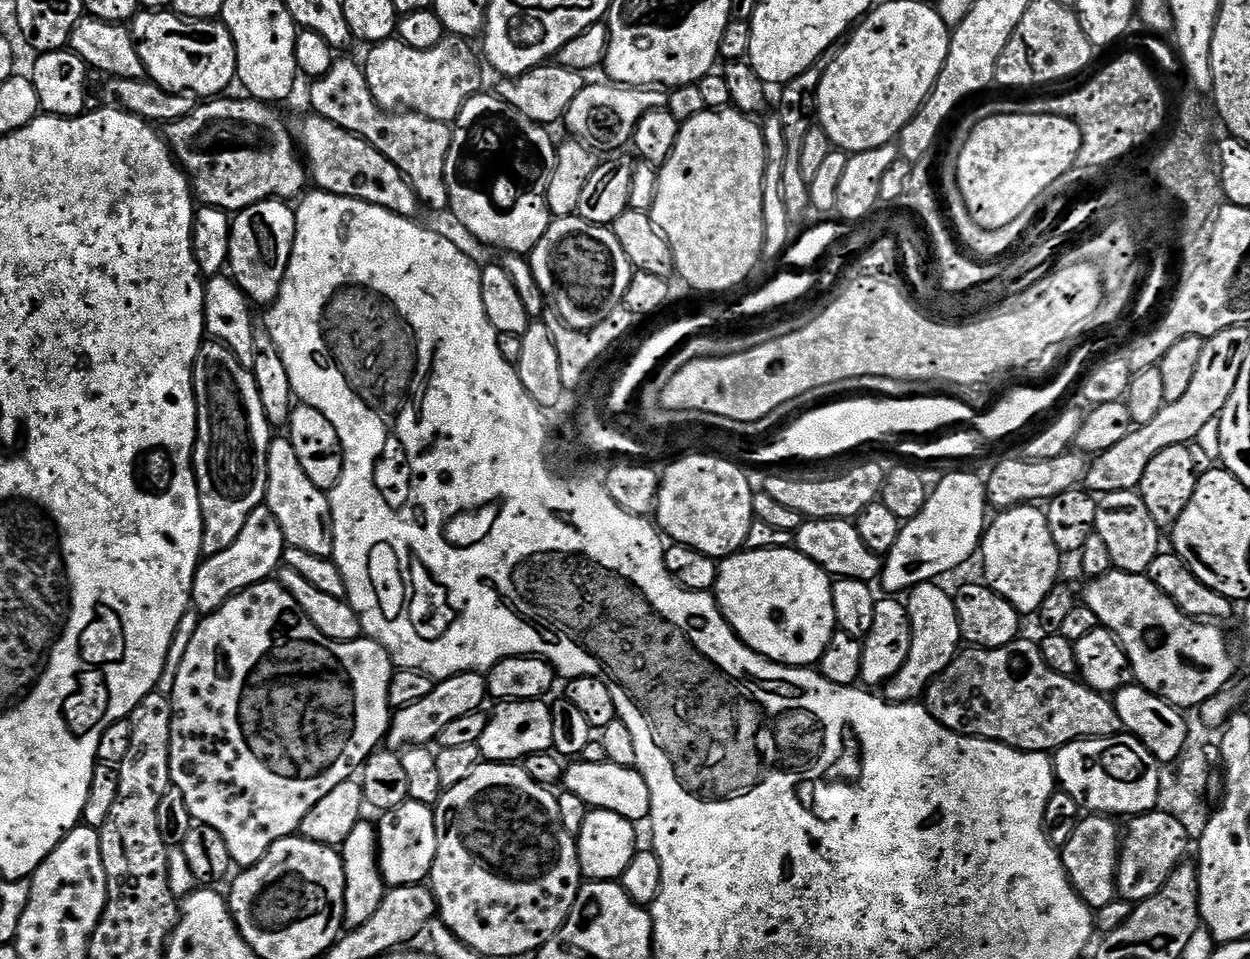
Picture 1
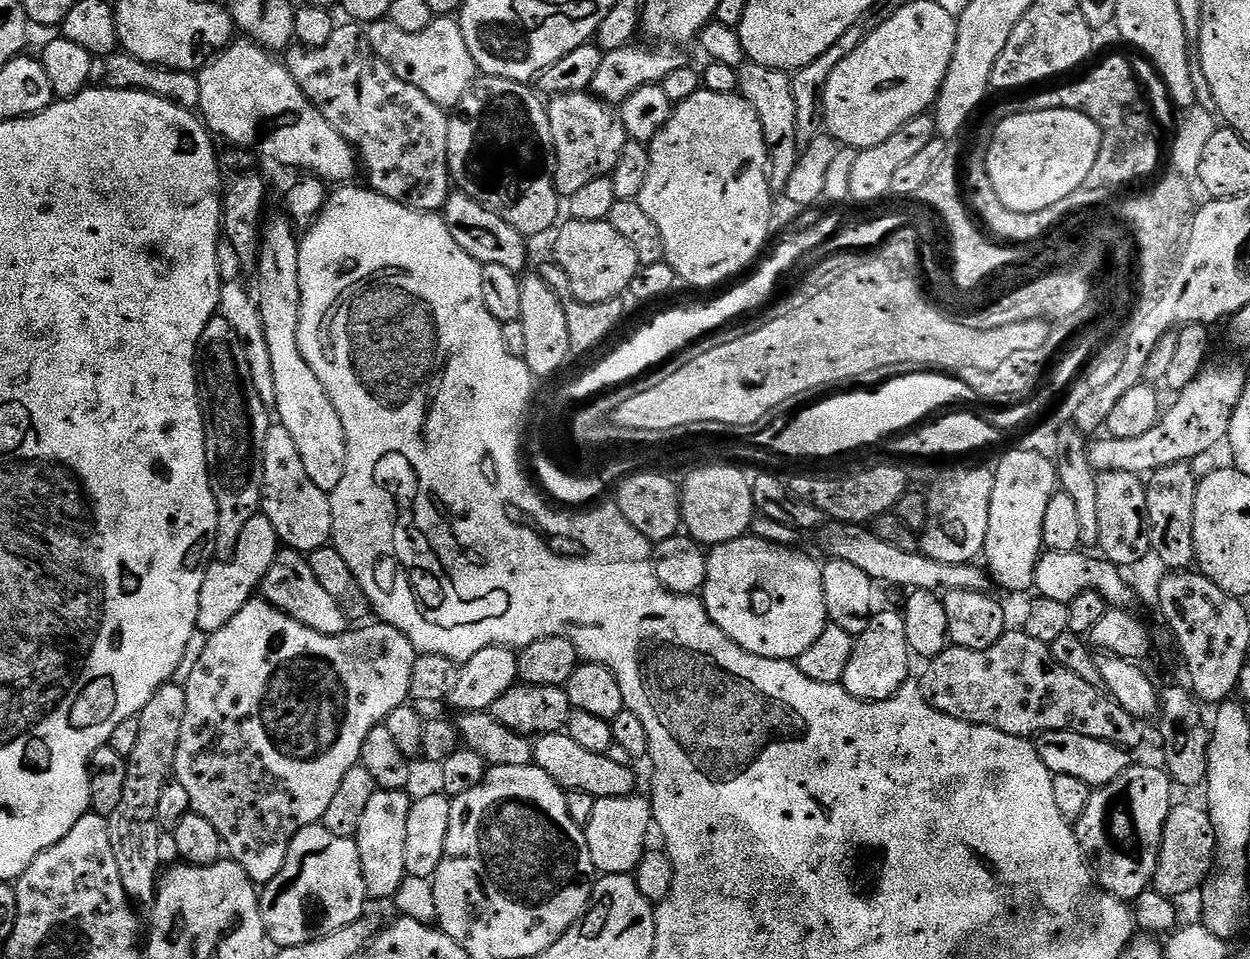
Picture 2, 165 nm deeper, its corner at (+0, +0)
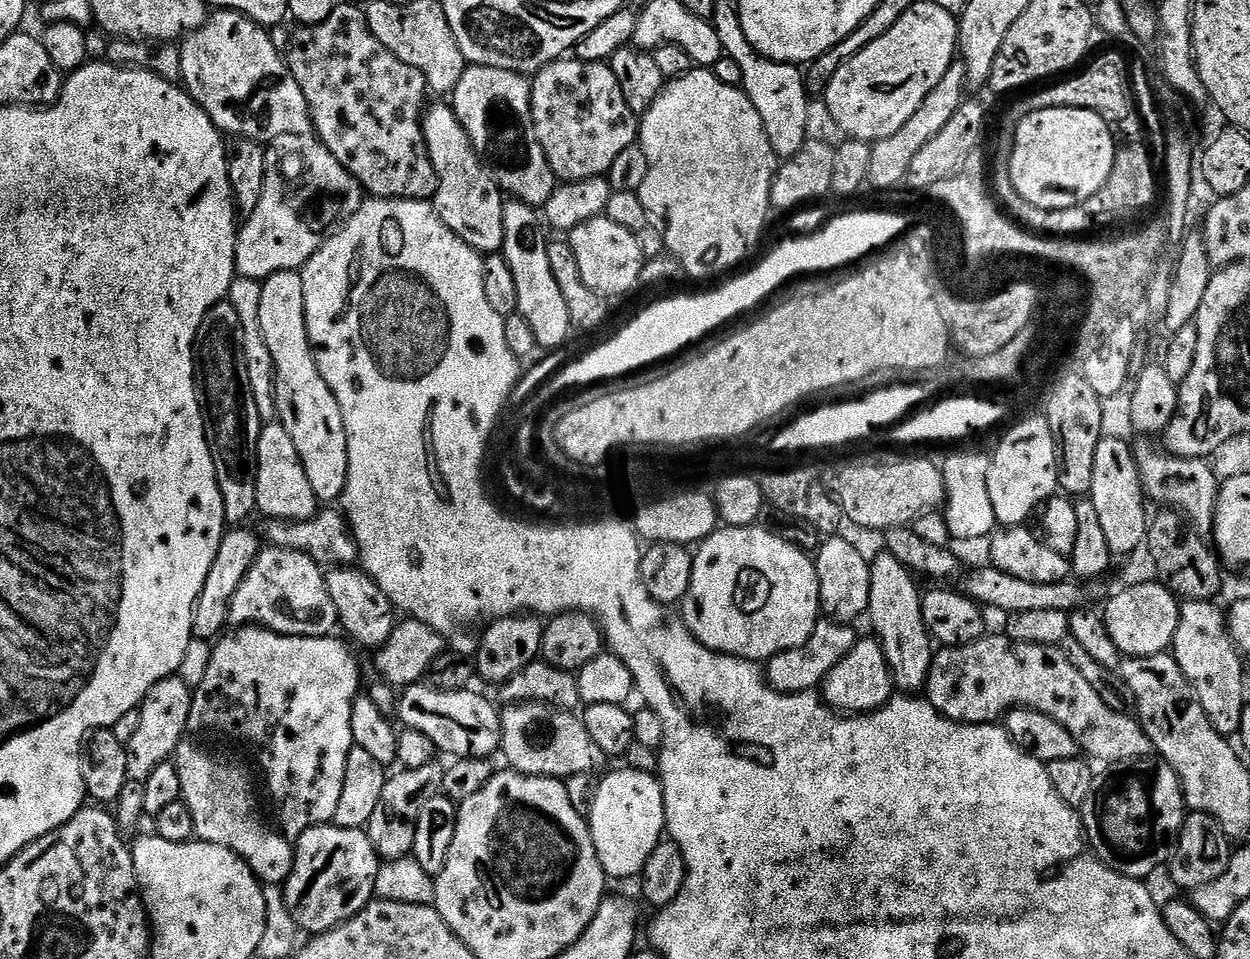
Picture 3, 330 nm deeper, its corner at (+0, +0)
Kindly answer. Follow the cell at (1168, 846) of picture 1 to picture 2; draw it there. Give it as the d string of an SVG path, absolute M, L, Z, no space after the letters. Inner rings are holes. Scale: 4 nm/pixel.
M1173 803L1164 827L1164 845L1160 847L1160 861L1156 867L1154 887L1162 894L1181 898L1201 887L1212 875L1216 857L1214 825L1207 807L1196 804Z

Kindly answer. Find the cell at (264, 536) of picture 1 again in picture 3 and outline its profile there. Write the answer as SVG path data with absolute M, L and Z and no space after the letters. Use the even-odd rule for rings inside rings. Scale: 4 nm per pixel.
M236 526L225 531L222 542L218 546L218 558L214 558L214 566L210 566L210 574L206 578L206 586L196 603L192 615L192 635L198 640L215 641L229 627L228 607L238 594L238 588L254 566L262 551L262 540L248 529L248 526Z

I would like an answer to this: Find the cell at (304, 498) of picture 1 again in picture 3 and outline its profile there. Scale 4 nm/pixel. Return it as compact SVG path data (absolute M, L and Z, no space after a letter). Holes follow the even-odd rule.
M268 422L261 427L258 438L258 498L256 507L259 515L268 516L269 521L309 520L318 511L318 501L310 486L310 478L306 478L306 470L302 470L302 458L298 458L298 450L294 446L286 426L279 422Z

